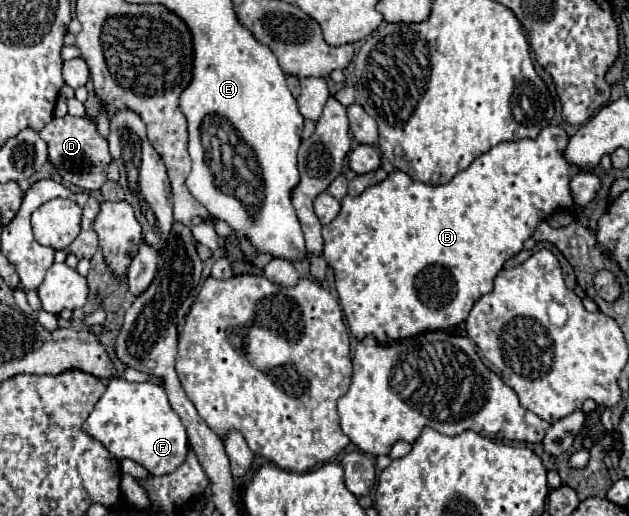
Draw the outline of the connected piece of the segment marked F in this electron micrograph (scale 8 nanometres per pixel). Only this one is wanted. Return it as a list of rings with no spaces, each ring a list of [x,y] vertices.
[[[110,379],[104,395],[84,421],[84,431],[100,441],[116,459],[132,459],[152,475],[176,471],[188,453],[186,429],[168,403],[166,391],[152,383]]]

